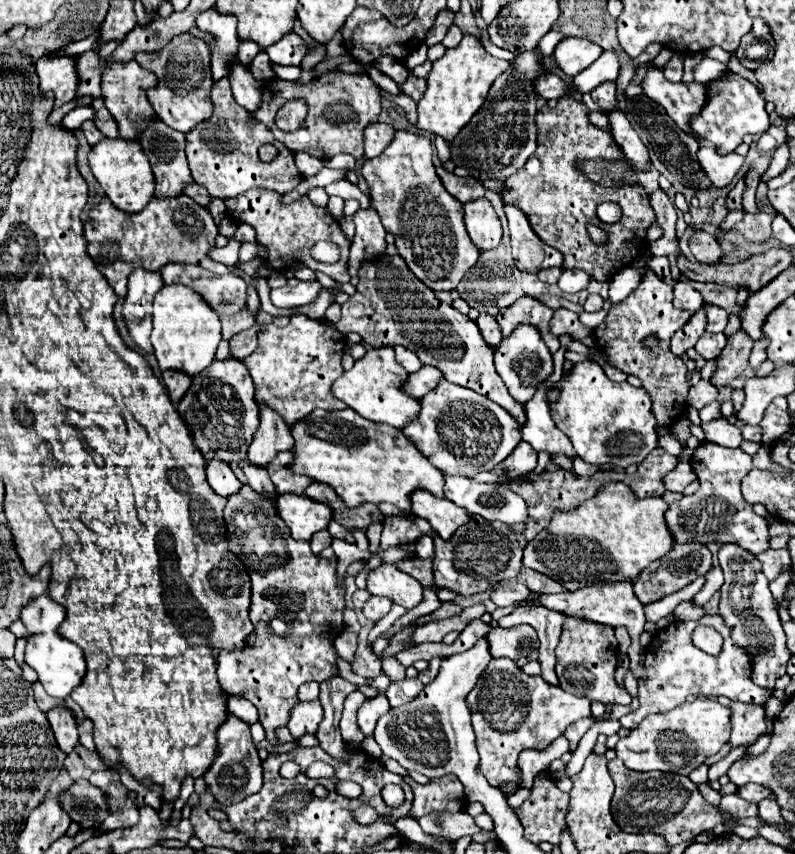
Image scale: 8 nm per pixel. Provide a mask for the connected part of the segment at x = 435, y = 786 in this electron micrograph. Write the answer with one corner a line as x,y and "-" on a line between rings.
443,776
437,780
431,780
431,784
417,784
415,780
407,778
405,780
413,792
413,808
411,808
411,818
419,818
429,812
459,812
465,806
465,794
463,794
463,784
459,782
457,776

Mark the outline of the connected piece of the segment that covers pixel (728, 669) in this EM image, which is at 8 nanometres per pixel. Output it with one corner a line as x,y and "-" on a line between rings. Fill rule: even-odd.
703,616
701,624
713,626
723,638
723,648
717,656
705,654
703,650
697,650
691,644
691,632
699,622
673,622
665,628
661,628
651,644
645,650
645,670
647,670
647,680
639,684
639,712
629,714
621,718
623,728
635,728
647,714
657,714
657,712
669,712
683,704
689,696
727,696
729,700
737,702
749,702
749,704
765,704
771,696
773,690
767,692
767,688
759,688
751,680
751,660
745,650
733,644
731,640
731,628
723,622
721,616
-
671,656
675,660
681,660
681,664
671,662

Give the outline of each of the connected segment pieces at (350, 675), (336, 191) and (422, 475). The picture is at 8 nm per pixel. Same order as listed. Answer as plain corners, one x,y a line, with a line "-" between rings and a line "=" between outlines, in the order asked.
337,656
337,666
339,675
355,685
368,685
368,679
357,676
352,671
352,666
=
339,180
339,182
333,182
329,186
325,186
325,192
329,196
341,196
343,200
349,200
349,198
355,198
359,200
360,208
365,209
370,206
370,198
367,198
355,184
351,184
349,180
=
351,408
341,412
315,410
305,420
291,426
291,436
295,438
295,462
291,470
329,484
349,508
367,502
391,502
401,512
411,514
411,494
415,490
429,490
437,498
445,498
443,472
439,472
401,430
365,420

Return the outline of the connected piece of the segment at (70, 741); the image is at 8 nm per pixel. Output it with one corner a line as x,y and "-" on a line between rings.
59,706
59,708
53,708
51,712
47,712
47,720
55,734
57,746
65,754
71,754
77,744
77,722
75,722
73,712
69,708

